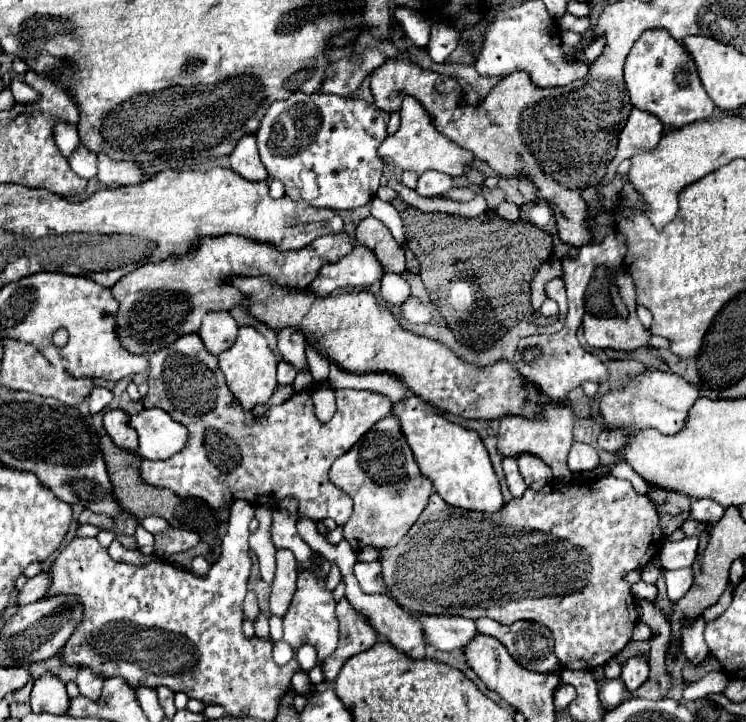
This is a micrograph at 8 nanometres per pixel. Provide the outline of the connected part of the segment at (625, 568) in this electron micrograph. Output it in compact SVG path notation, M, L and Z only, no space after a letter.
M602 476L602 478L586 480L580 484L574 480L566 482L566 484L560 480L552 480L540 490L528 488L520 498L512 498L508 504L502 506L500 512L494 512L494 514L452 508L434 492L428 500L428 506L424 508L424 512L416 520L416 524L408 530L408 534L394 548L384 548L380 552L380 560L382 560L384 582L386 582L388 590L392 592L392 598L400 606L404 606L412 612L452 614L452 616L462 616L462 618L472 618L472 620L488 616L500 624L512 624L516 620L534 620L534 622L540 622L552 630L554 640L556 640L554 652L556 652L556 658L560 660L562 668L566 668L566 670L592 670L596 666L606 664L610 658L614 658L630 642L632 630L634 630L636 620L638 620L638 612L636 612L636 602L630 594L630 584L622 580L622 574L626 574L630 570L638 570L638 566L644 568L652 558L656 558L660 554L662 542L664 542L664 536L662 536L662 530L658 526L658 512L650 504L650 500L646 496L638 494L628 480L618 480L614 476Z

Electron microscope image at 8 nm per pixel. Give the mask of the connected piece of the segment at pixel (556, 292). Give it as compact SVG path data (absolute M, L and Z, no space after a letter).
M554 278L546 284L546 294L558 302L558 306L566 306L566 292L564 292L564 282L560 278Z

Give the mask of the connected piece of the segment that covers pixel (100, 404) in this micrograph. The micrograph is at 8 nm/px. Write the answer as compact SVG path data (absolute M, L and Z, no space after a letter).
M94 388L90 394L90 412L92 414L100 412L104 406L110 404L112 398L114 398L114 394L108 388Z

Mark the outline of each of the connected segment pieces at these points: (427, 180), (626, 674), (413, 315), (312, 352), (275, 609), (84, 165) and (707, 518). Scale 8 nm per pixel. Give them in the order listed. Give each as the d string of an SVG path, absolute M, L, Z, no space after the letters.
M428 170L428 172L420 174L418 184L416 184L416 192L420 196L438 196L438 194L444 194L452 188L456 188L454 178L450 178L448 174L436 172L436 170Z
M630 658L630 660L622 666L620 678L624 680L626 688L628 688L630 692L634 692L636 688L640 688L640 686L648 680L648 662L644 662L642 658Z
M410 296L408 300L404 300L400 304L400 312L402 312L402 318L406 318L410 324L430 322L430 310L426 306L422 306L416 296Z
M306 342L306 360L308 360L308 366L310 366L314 380L324 382L328 378L328 360L310 342Z
M290 550L276 552L276 578L272 582L270 594L270 612L274 616L282 616L288 610L292 594L296 590L296 558Z
M78 144L76 150L68 156L68 164L76 174L84 174L86 180L96 176L96 154L86 148L86 144Z
M708 498L692 500L690 518L698 520L698 522L716 522L716 520L720 520L722 514L724 514L724 508L720 504L716 504L714 500L708 500Z

